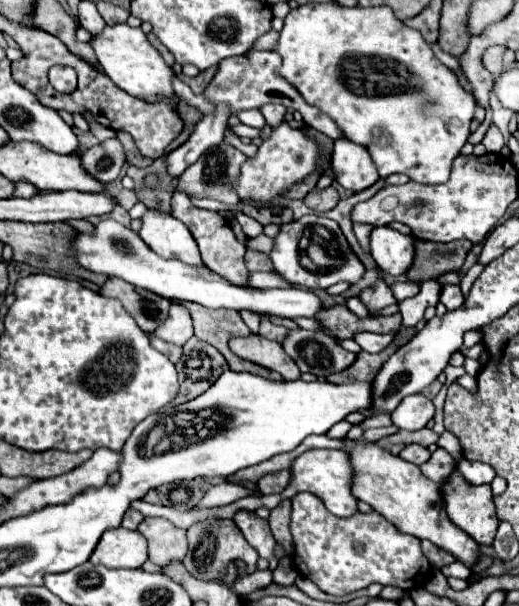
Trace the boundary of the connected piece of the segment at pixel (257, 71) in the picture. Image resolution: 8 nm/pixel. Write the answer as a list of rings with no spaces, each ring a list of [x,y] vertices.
[[[249,50],[245,54],[239,56],[231,56],[219,62],[217,72],[213,76],[213,80],[209,82],[209,86],[205,88],[205,96],[209,102],[217,104],[227,104],[231,114],[239,114],[241,110],[251,110],[251,108],[261,108],[265,104],[281,104],[285,108],[291,110],[299,110],[303,116],[303,122],[327,136],[331,136],[333,140],[341,138],[341,130],[337,124],[333,124],[331,118],[327,118],[327,114],[323,114],[321,110],[317,110],[315,106],[307,104],[305,98],[295,90],[295,86],[291,86],[281,74],[281,56],[275,50]]]

